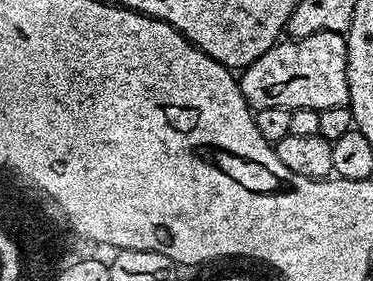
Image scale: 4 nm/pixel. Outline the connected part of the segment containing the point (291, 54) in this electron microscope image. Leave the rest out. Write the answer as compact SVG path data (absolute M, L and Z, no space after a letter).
M320 31L301 39L279 40L260 59L240 73L244 99L251 110L327 109L346 105L348 91L348 47L343 34Z

